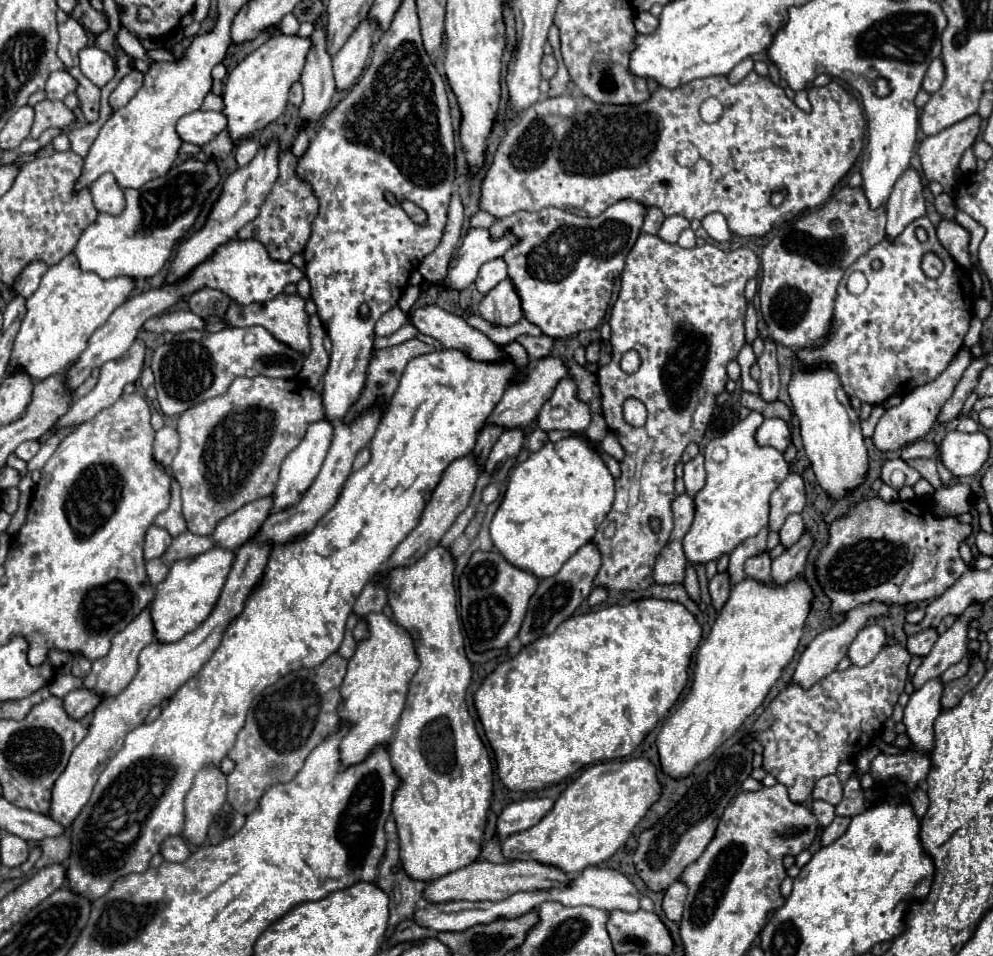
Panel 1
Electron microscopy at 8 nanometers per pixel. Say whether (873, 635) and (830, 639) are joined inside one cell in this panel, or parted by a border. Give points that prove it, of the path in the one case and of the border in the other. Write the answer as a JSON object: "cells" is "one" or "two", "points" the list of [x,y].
{"cells":"two","points":[[846,657],[847,650],[855,636],[859,633],[859,630],[870,623]]}

